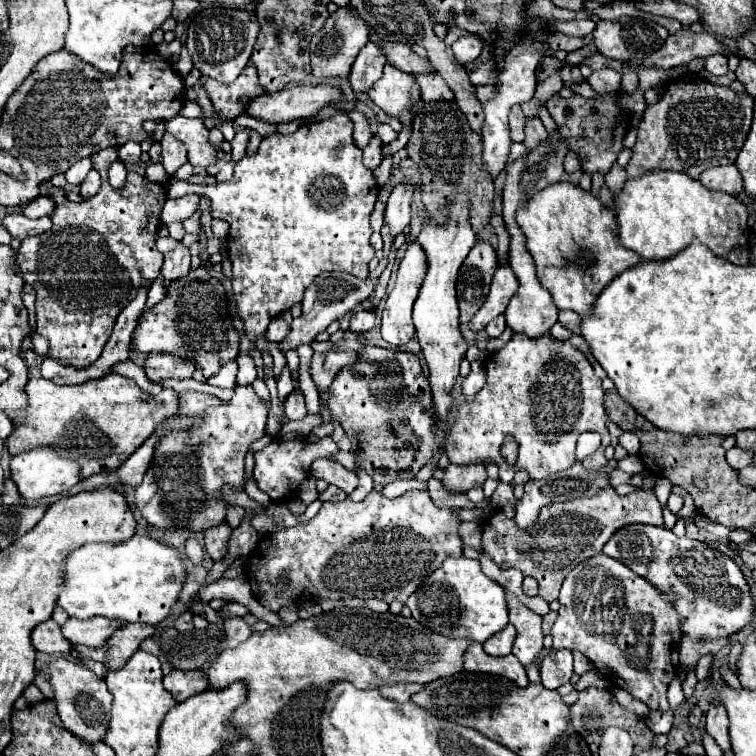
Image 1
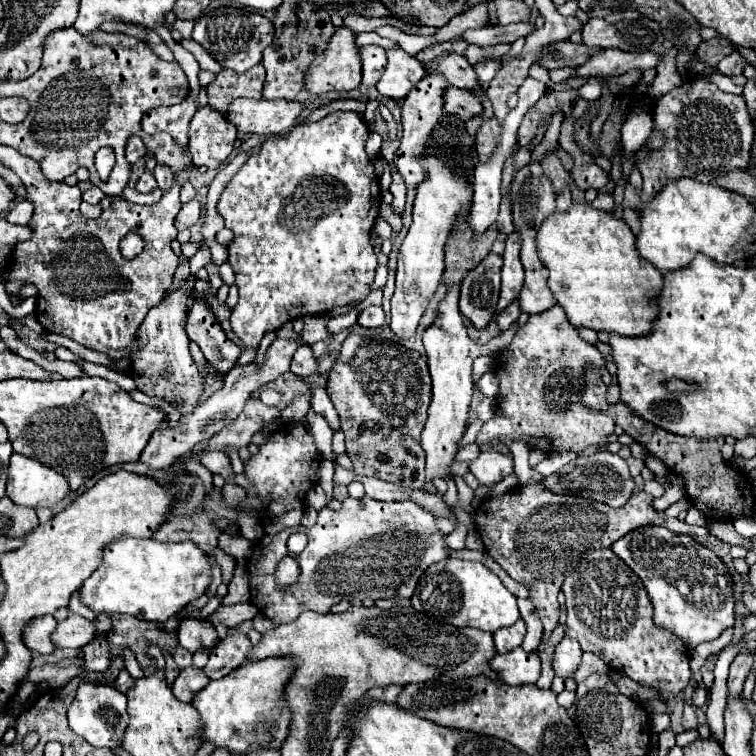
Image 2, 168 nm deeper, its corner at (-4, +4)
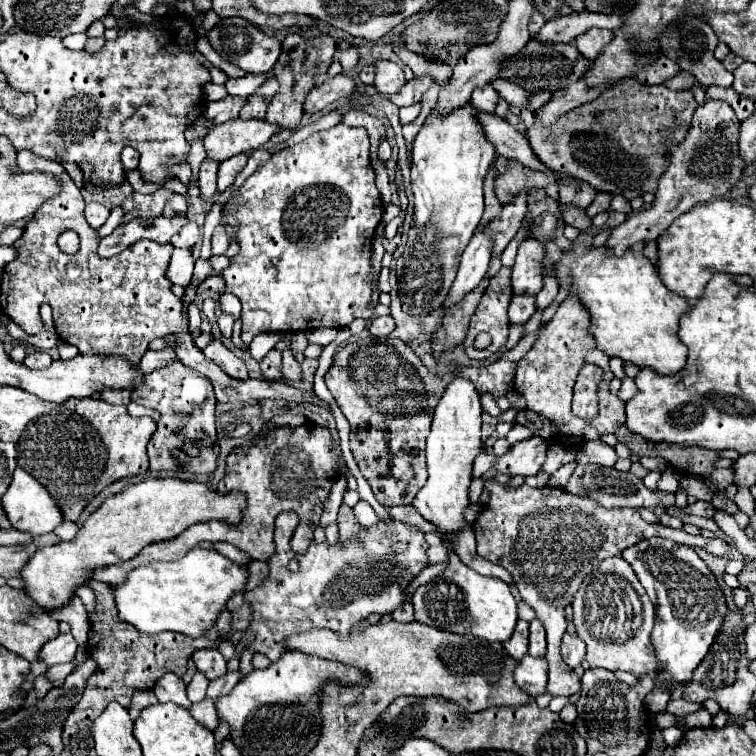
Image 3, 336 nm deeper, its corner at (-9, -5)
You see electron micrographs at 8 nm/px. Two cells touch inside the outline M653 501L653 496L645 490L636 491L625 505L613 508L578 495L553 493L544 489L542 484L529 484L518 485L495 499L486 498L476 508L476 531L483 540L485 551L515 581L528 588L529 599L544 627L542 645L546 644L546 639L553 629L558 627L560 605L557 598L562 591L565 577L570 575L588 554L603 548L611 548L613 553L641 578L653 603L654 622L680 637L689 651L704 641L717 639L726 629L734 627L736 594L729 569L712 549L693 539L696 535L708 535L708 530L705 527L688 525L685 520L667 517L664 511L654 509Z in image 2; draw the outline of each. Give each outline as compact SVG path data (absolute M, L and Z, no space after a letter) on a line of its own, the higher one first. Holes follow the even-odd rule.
M542 484L518 485L508 493L498 498L486 498L476 508L476 531L483 540L485 551L491 556L515 581L523 583L528 588L529 599L533 603L538 617L541 618L544 627L544 639L542 645L546 644L549 634L558 627L560 616L560 605L558 603L559 592L567 575L577 568L582 559L595 550L610 548L615 541L624 537L626 533L649 525L666 527L669 531L678 534L693 536L706 536L708 530L701 526L688 525L685 520L667 517L664 511L653 507L653 496L643 491L636 491L630 496L627 503L621 507L613 508L598 501L578 495L556 494L544 489Z
M657 525L638 527L610 548L641 578L653 603L654 622L680 637L689 651L734 627L735 586L729 569L712 549L690 535L673 533Z

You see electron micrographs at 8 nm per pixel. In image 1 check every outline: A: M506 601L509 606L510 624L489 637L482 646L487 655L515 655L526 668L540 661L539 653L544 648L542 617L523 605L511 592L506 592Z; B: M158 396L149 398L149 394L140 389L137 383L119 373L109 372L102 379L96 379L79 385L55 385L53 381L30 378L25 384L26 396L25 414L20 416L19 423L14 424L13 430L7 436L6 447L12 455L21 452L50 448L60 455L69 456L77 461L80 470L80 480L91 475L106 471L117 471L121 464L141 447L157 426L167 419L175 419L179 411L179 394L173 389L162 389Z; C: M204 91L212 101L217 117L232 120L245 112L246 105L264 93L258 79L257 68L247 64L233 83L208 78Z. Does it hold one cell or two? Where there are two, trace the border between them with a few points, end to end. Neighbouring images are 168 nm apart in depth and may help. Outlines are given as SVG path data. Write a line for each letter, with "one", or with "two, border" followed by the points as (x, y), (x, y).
A: two, border (510, 624), (515, 629), (515, 637), (511, 647), (512, 653)
B: one
C: one

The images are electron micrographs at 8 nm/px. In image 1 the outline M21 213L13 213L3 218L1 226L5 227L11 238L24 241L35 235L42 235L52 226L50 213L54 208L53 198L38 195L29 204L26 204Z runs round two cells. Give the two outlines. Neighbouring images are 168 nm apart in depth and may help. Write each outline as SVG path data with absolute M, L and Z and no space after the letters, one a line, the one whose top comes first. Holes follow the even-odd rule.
M38 195L31 201L29 204L26 204L23 211L21 211L22 215L29 217L30 219L37 219L43 216L50 216L54 208L54 200L53 198L43 195Z
M13 213L6 215L3 218L1 226L5 227L11 238L24 241L25 238L29 238L35 235L42 235L49 231L52 226L50 216L43 216L37 219L30 219L29 217L22 215L22 213Z

